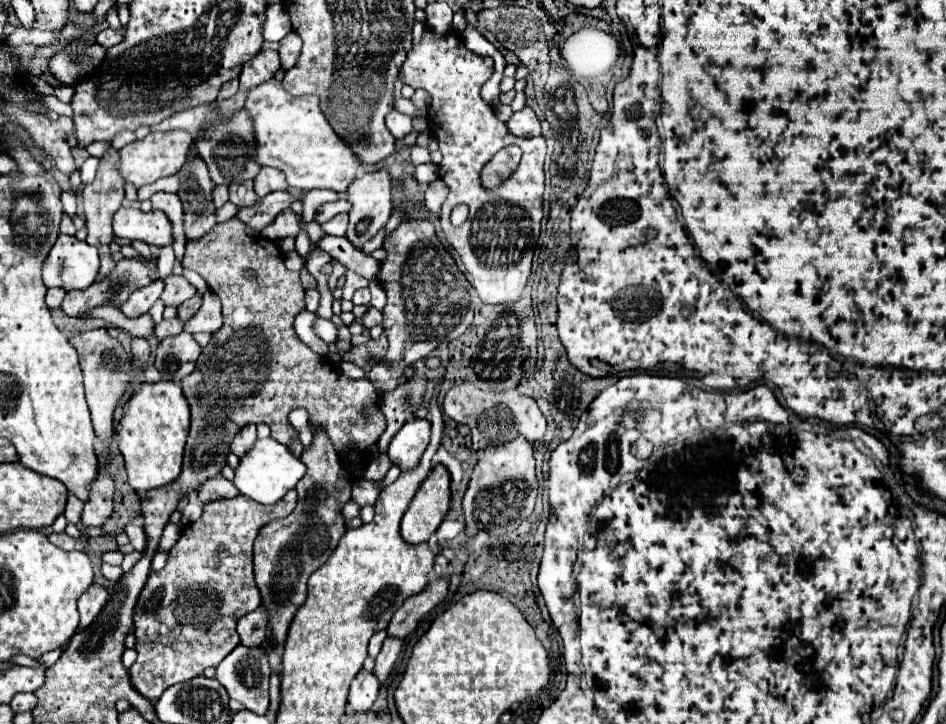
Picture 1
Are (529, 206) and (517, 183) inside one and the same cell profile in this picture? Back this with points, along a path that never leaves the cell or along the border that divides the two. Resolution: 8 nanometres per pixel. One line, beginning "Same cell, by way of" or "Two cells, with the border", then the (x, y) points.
Same cell, by way of (521, 197)

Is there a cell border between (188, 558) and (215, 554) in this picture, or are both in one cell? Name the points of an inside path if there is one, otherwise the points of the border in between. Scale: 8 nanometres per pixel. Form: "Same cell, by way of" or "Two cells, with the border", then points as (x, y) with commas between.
Same cell, by way of (201, 558)

